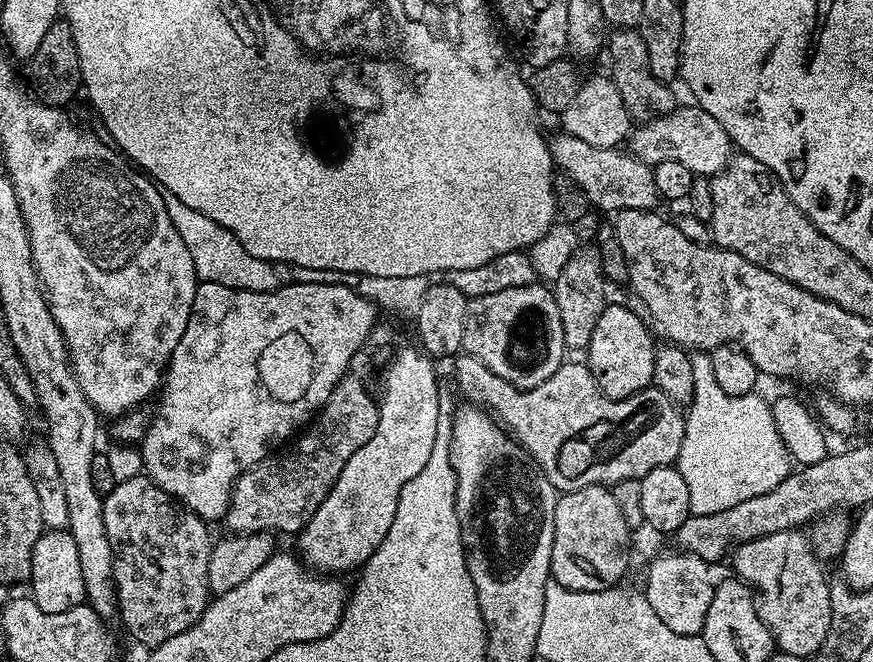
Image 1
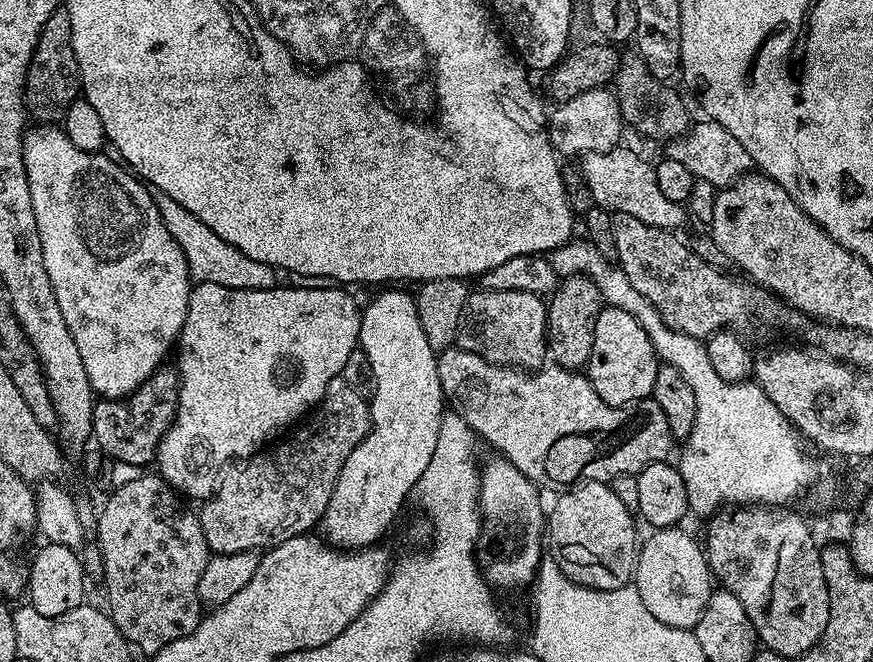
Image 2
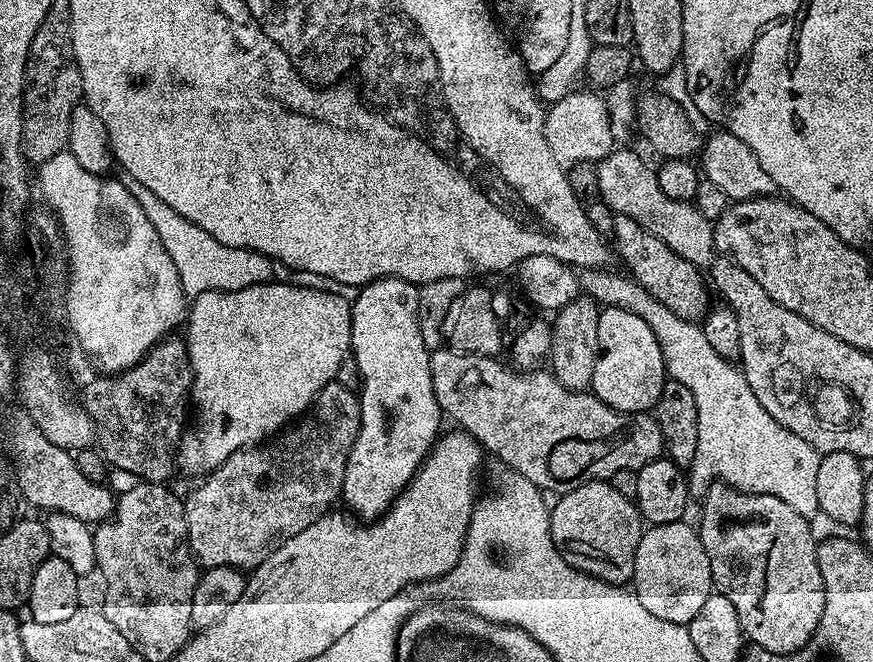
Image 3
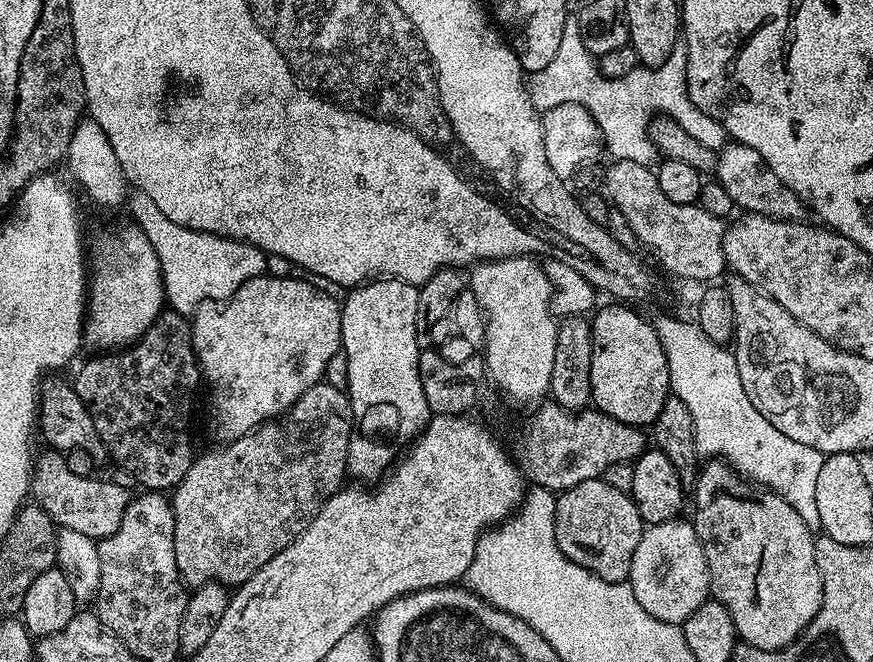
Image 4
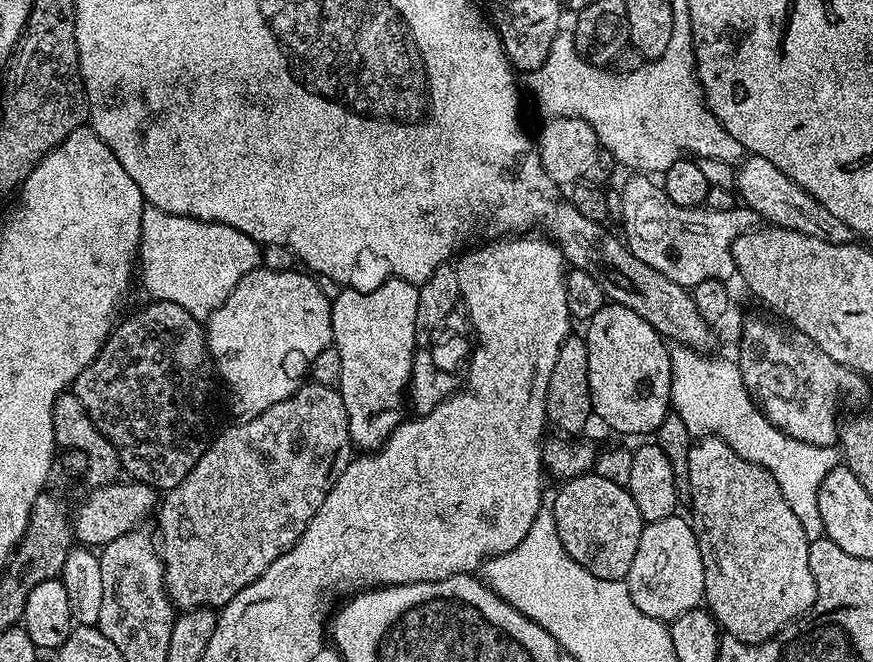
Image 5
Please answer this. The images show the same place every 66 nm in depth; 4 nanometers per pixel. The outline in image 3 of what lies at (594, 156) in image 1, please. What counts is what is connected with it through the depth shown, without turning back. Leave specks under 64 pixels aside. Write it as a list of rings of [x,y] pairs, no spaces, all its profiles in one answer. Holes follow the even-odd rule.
[[[613,150],[595,167],[599,199],[609,204],[613,212],[634,218],[638,226],[662,238],[662,242],[666,242],[666,246],[670,246],[674,254],[686,258],[686,262],[696,265],[701,270],[709,267],[716,247],[712,233],[713,221],[706,219],[696,209],[695,203],[674,202],[674,198],[666,198],[666,194],[662,194],[662,186],[658,186],[656,168],[653,165],[648,165],[636,152]]]

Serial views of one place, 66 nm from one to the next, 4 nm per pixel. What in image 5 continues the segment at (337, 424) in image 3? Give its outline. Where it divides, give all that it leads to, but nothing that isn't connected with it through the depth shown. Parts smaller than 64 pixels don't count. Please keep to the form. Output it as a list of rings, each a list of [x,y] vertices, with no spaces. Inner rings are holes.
[[[305,382],[290,398],[262,410],[262,414],[241,419],[204,449],[202,458],[176,488],[163,493],[158,504],[160,536],[158,551],[164,564],[164,586],[177,609],[219,610],[250,582],[257,580],[310,526],[318,506],[354,458],[346,406],[339,391],[315,382]]]

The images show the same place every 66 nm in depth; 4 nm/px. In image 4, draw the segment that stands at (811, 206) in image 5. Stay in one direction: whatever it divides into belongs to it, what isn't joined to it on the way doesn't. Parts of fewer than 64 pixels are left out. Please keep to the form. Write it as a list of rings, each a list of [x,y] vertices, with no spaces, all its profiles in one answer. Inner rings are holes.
[[[735,142],[725,143],[724,147],[719,149],[718,159],[716,162],[715,177],[718,183],[726,186],[730,190],[730,198],[737,209],[745,213],[757,212],[763,216],[773,216],[775,220],[798,220],[803,221],[806,216],[806,205],[766,166],[762,154],[745,144]],[[805,212],[805,216],[804,216]]]

